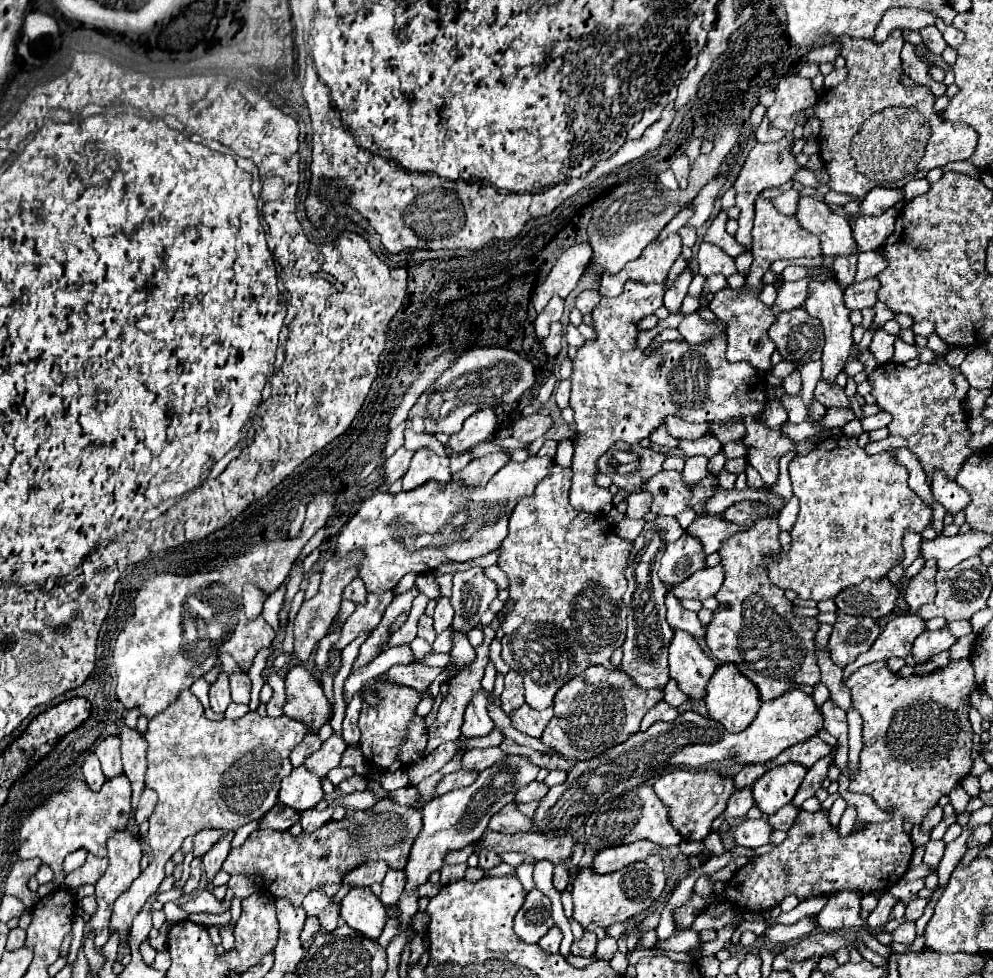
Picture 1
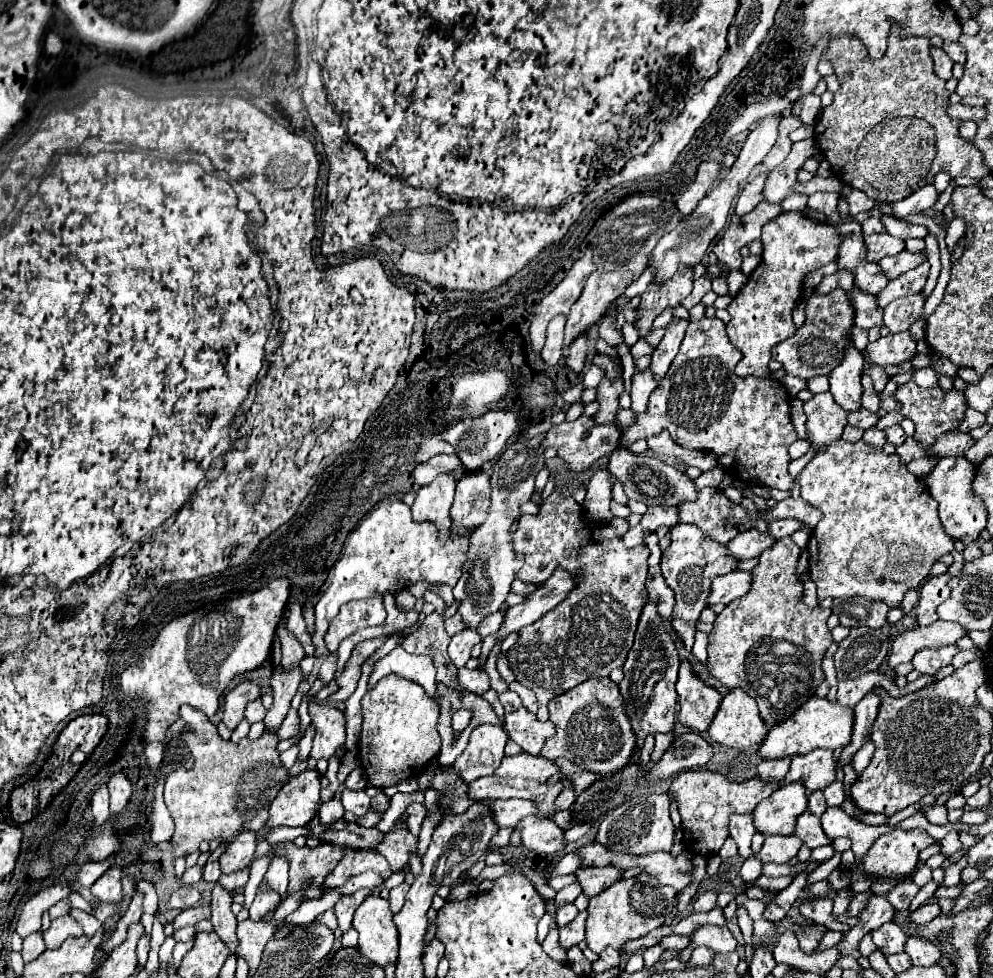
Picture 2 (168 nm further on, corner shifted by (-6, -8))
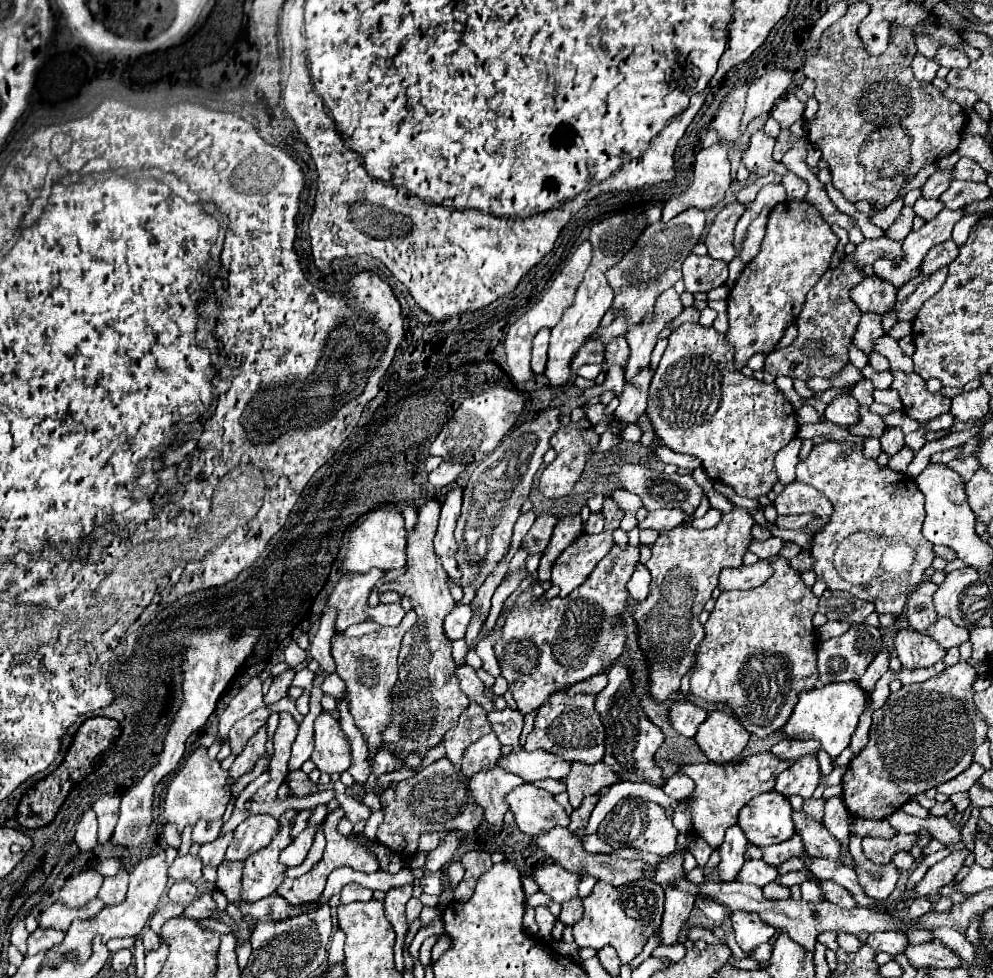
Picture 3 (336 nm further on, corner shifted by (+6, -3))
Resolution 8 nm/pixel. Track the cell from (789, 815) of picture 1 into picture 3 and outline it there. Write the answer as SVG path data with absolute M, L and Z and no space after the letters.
M801 811L793 813L793 823L795 823L797 835L801 835L803 839L805 851L811 857L827 857L833 861L841 861L849 869L857 869L857 863L851 857L851 853L847 851L845 855L841 855L841 843L825 829L823 823L817 823L815 819L807 817Z

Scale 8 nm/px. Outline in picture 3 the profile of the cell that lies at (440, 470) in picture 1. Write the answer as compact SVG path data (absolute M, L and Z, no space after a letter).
M429 499L419 509L419 525L407 535L407 573L395 579L395 583L379 585L379 593L397 591L399 595L407 595L415 613L419 615L417 623L403 637L399 651L399 675L391 689L393 715L389 727L385 727L381 733L383 741L389 745L387 751L401 761L405 761L411 753L425 757L427 749L433 749L445 737L445 733L457 725L461 711L469 707L469 699L459 689L459 679L455 675L457 665L451 657L451 641L443 631L443 619L453 611L455 601L447 585L445 569L433 551L439 511L441 503L435 499Z

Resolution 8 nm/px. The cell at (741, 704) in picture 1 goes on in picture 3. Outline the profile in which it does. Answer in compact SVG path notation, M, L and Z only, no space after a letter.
M713 711L699 727L695 741L711 763L731 763L749 741L749 733L737 723L737 717L727 711Z

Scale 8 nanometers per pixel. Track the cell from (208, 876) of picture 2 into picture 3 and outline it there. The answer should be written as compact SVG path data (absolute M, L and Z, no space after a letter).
M223 833L215 841L203 845L201 851L199 851L199 857L203 859L203 865L217 865L217 863L221 863L223 853L227 851L231 839L233 839L233 833Z

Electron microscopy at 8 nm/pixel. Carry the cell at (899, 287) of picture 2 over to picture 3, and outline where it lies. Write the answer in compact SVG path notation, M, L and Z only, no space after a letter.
M947 239L945 243L939 243L927 253L925 263L921 265L921 273L935 273L937 269L947 267L957 255L959 255L957 243L953 243L953 239Z

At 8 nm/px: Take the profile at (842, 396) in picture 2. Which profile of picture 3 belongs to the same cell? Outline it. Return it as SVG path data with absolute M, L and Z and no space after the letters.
M841 393L827 405L825 417L827 421L849 429L859 423L859 403L849 393Z

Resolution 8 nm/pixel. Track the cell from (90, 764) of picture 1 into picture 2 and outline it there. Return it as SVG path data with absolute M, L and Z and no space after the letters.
M99 786L93 796L91 796L91 806L93 806L93 816L95 816L95 824L103 824L109 820L111 812L109 812L109 790L107 786Z

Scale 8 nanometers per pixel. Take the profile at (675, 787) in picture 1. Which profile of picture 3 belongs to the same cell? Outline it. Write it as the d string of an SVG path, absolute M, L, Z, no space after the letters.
M761 753L761 755L751 755L745 763L729 763L729 767L717 767L713 763L683 765L679 773L689 775L697 785L691 795L693 835L703 837L713 849L717 849L725 839L725 831L737 825L737 815L741 807L745 807L753 797L773 791L779 775L779 763L781 759L777 759L773 753Z

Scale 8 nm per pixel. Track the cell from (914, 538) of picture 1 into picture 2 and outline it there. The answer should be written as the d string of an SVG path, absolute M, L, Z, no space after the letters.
M916 589L909 590L902 601L902 609L904 616L908 615L911 610L916 606L919 600L919 593Z

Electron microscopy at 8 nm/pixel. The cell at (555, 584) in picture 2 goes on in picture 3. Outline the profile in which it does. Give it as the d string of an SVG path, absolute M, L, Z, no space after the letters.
M605 497L605 503L603 503L603 507L601 507L601 511L599 511L601 515L607 515L607 525L605 525L605 531L603 533L599 533L599 535L589 535L589 533L583 533L573 545L569 545L559 557L557 557L557 561L553 563L553 571L551 571L551 583L553 585L559 585L560 587L560 597L564 598L573 591L573 589L577 589L587 577L589 577L589 573L595 569L595 565L611 551L611 547L615 545L615 541L613 541L613 531L619 527L619 523L621 523L621 519L623 519L623 509L619 507L619 503L613 499L613 497Z

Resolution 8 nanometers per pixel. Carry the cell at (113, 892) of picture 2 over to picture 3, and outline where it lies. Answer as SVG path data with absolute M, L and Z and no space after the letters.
M127 871L117 873L115 877L105 877L105 883L99 891L99 899L105 901L105 905L121 903L127 893Z

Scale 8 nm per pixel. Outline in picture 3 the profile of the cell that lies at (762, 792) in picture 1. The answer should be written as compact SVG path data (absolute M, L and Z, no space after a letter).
M775 791L751 799L751 803L745 805L739 813L739 827L747 835L749 843L757 847L783 843L795 835L791 805Z

